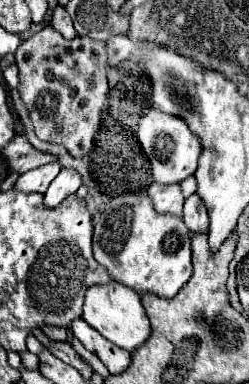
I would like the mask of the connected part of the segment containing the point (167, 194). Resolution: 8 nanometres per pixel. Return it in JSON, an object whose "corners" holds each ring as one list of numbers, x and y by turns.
{"corners":[[150,185,148,195,152,199,152,205,158,213,172,213,172,215,182,215,182,205,184,205,184,195,180,185]]}

